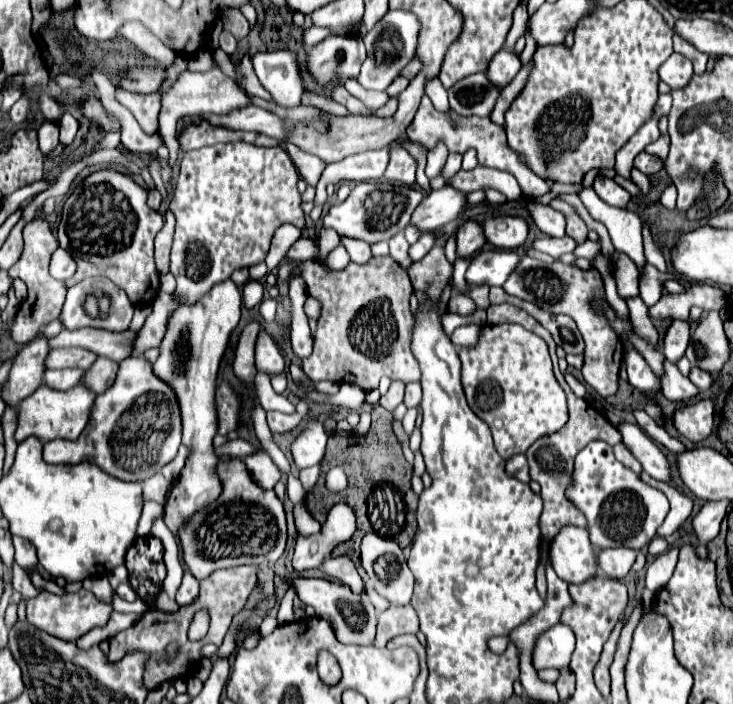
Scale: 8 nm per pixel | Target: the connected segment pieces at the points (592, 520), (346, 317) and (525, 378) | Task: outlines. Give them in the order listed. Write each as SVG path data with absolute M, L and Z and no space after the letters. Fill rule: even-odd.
M592 441L576 455L566 499L588 519L590 541L596 549L628 547L640 551L656 537L656 529L668 513L668 499L662 491L652 489L632 469L624 467L604 441Z
M372 257L368 263L350 263L342 271L326 269L320 261L284 261L278 267L278 279L288 281L294 275L300 275L308 287L308 295L318 299L320 317L314 335L314 353L308 359L302 359L302 369L312 381L330 381L330 383L354 383L364 391L378 389L380 377L398 379L404 383L420 381L420 367L412 355L412 327L414 317L410 313L410 295L412 285L408 273L390 257Z
M504 323L484 325L474 347L462 347L458 351L462 361L462 387L468 399L470 409L490 425L494 447L500 457L510 459L512 455L526 453L526 449L540 437L556 433L568 421L568 403L566 393L554 377L552 361L548 355L548 345L544 339L536 337L532 331L522 329L518 324Z

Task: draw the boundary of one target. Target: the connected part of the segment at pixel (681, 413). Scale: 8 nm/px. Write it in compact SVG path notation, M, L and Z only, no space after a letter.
M698 401L692 405L684 405L674 413L674 425L680 435L684 435L690 441L702 441L706 439L714 429L712 419L712 401Z

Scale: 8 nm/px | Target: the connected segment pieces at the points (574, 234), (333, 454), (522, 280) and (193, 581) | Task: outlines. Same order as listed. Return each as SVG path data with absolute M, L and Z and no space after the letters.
M552 199L552 201L550 201L550 207L562 211L562 213L566 215L566 219L568 219L566 235L572 237L572 239L576 241L576 245L582 245L582 243L588 239L588 229L586 229L586 225L584 225L584 221L576 215L576 211L574 211L568 203L564 203L564 201L560 201L560 199Z
M374 407L372 409L372 429L368 435L348 435L348 437L330 437L328 449L324 457L324 471L332 469L334 465L340 465L346 471L348 487L340 493L328 491L324 479L318 481L318 485L310 491L306 503L314 519L324 523L326 513L336 503L348 503L356 511L356 523L358 529L354 533L354 539L350 539L350 545L344 543L332 551L332 555L348 555L356 565L360 565L360 541L366 533L380 533L384 537L394 539L400 547L408 547L416 535L416 507L418 507L418 495L410 487L412 477L412 465L406 461L402 447L392 431L392 413Z
M524 255L518 269L504 283L504 291L514 297L520 297L524 301L532 301L548 313L554 313L554 315L562 313L562 315L572 317L584 337L584 343L586 343L584 367L582 367L584 381L590 387L594 387L594 391L602 397L616 395L618 373L620 373L620 365L624 359L624 345L618 339L618 335L608 327L606 319L596 315L590 305L592 295L602 291L602 277L596 269L582 271L574 263L562 263L560 259L556 259L554 263L548 265L548 263L540 263L536 259L530 259L528 255Z
M186 569L186 571L184 571L182 585L180 585L178 593L176 593L176 601L178 601L178 605L188 605L188 603L192 603L196 597L198 597L198 579Z

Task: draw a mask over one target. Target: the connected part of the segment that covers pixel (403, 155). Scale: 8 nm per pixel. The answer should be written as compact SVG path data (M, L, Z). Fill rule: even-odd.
M392 147L388 163L388 179L412 185L416 181L416 159L404 151L404 147Z

